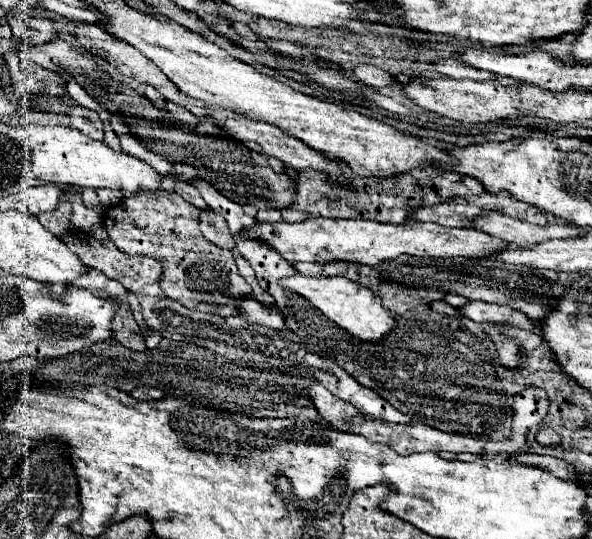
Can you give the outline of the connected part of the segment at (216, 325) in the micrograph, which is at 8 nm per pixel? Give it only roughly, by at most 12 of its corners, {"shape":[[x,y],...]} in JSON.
{"shape":[[79,230],[63,242],[135,292],[147,326],[229,360],[321,378],[359,412],[407,422],[291,330],[273,332],[167,298],[155,258]]}

